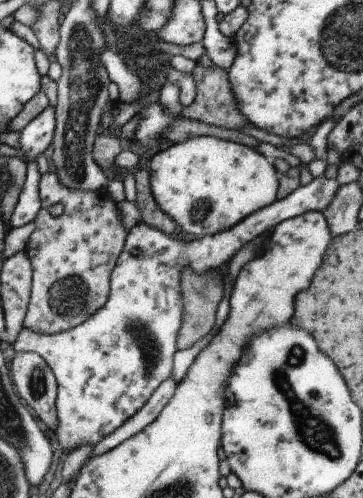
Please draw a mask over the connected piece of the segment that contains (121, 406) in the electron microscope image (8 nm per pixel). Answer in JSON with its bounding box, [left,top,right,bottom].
[12,175,339,453]

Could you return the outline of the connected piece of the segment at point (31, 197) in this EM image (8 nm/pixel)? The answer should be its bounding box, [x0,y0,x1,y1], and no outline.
[8,159,41,227]

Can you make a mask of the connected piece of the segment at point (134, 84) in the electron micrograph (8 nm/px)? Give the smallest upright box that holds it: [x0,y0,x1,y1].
[100,42,144,104]

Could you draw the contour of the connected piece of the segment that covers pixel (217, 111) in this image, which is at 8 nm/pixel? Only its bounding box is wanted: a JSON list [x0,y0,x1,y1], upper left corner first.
[181,64,251,130]

